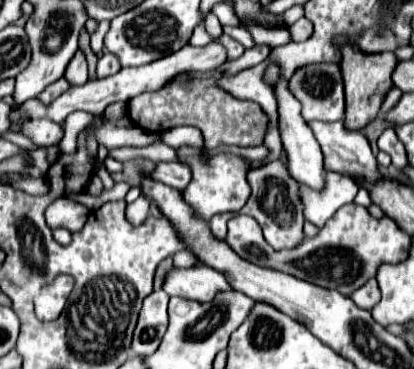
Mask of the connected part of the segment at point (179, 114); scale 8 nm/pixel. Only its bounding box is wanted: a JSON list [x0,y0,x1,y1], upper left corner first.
[128,81,270,149]

